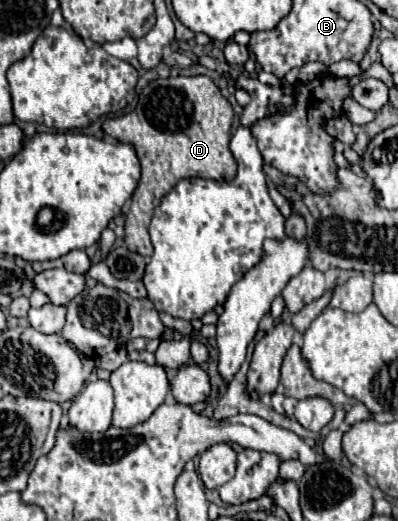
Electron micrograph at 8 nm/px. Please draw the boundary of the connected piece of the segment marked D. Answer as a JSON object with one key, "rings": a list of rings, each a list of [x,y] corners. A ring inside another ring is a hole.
{"rings":[[[208,76],[158,78],[146,86],[140,98],[146,100],[146,110],[136,108],[124,118],[110,118],[102,124],[102,130],[120,142],[132,144],[140,158],[142,178],[126,214],[124,242],[130,252],[150,258],[154,252],[148,236],[152,212],[182,178],[232,180],[236,176],[236,160],[228,150],[234,112]]]}

